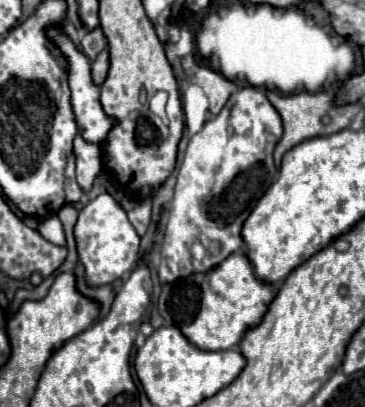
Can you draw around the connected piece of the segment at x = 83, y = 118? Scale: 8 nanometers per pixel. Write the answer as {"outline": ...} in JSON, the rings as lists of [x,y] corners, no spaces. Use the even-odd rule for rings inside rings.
{"outline":[[[49,29],[49,37],[55,41],[55,45],[67,55],[69,61],[69,87],[71,87],[71,105],[73,105],[73,113],[77,119],[77,125],[83,129],[83,137],[85,141],[91,143],[103,143],[103,139],[107,137],[109,129],[113,127],[113,119],[105,115],[101,103],[99,103],[99,87],[93,85],[91,81],[91,63],[89,59],[75,49],[75,45],[71,43],[71,39],[65,35],[63,29]]]}

